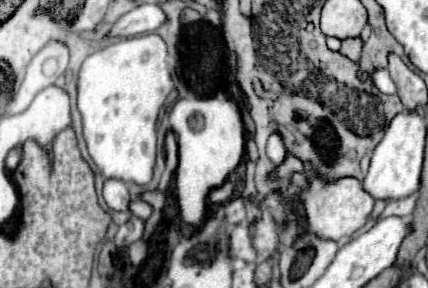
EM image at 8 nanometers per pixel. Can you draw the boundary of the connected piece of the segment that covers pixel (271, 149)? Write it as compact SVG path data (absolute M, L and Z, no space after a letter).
M278 130L268 138L266 152L268 152L268 158L272 160L274 166L278 166L278 164L284 160L284 156L286 156L286 148L284 148L284 138L282 138L282 134L280 134Z

